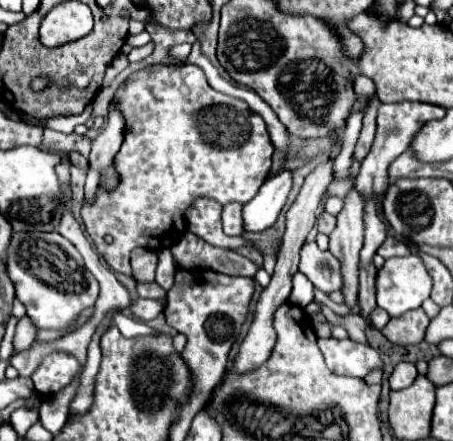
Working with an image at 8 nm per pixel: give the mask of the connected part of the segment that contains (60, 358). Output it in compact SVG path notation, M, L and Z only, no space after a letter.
M57 351L43 359L43 363L33 373L31 379L35 383L35 389L41 395L55 395L61 387L71 383L71 379L77 375L77 371L79 371L77 359L67 353Z

